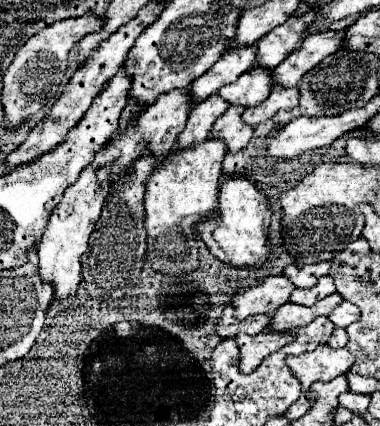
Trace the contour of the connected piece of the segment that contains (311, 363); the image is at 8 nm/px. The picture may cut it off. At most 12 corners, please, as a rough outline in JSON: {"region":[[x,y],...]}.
{"region":[[324,344],[286,358],[306,394],[312,382],[346,374],[354,356]]}

